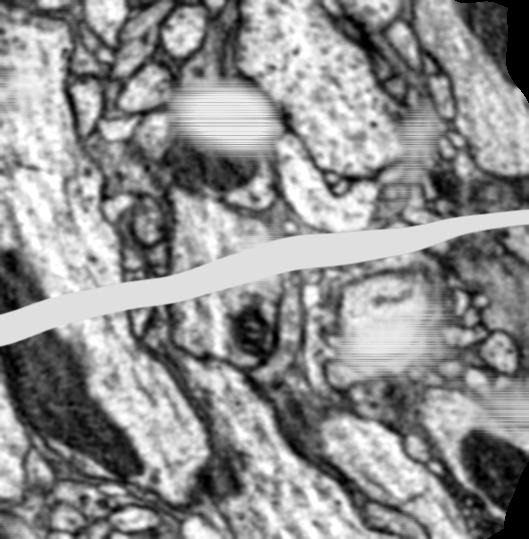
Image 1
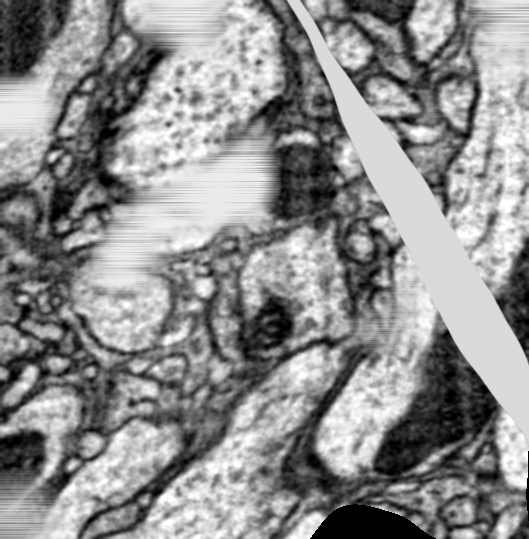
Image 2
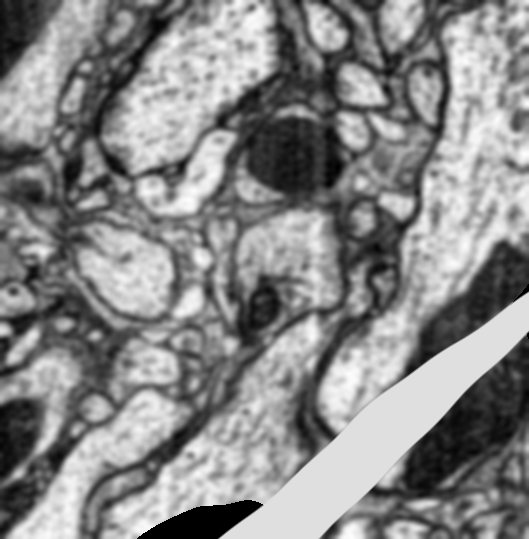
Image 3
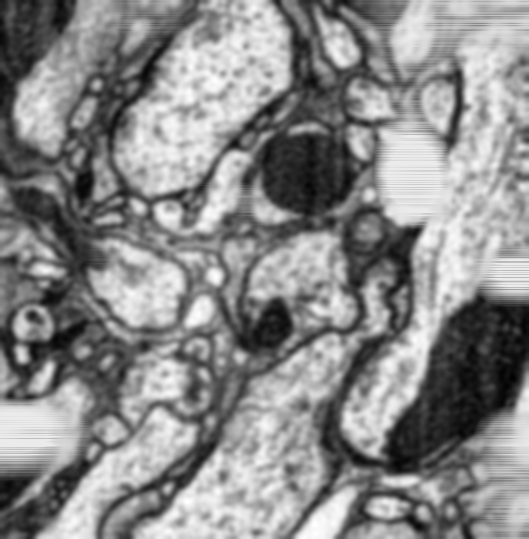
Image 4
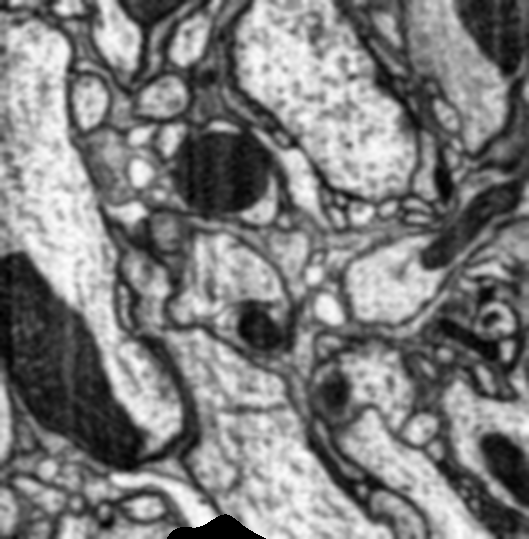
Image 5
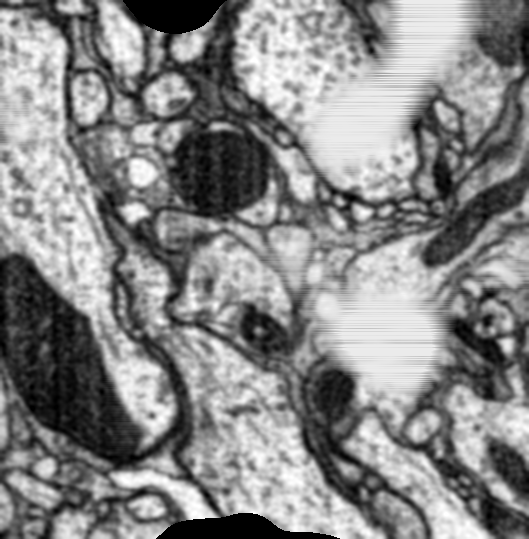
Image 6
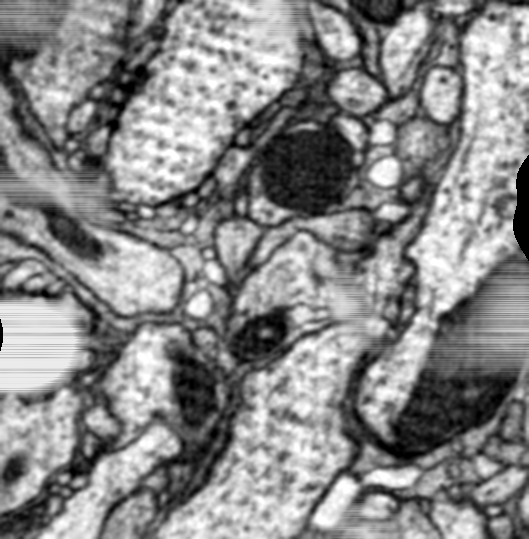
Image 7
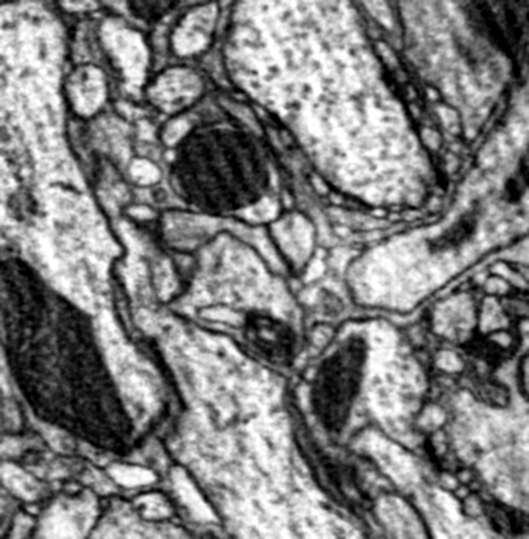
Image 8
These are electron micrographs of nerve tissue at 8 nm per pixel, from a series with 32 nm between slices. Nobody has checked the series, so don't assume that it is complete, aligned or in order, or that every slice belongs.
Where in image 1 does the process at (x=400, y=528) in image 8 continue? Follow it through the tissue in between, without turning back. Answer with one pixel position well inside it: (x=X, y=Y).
(x=392, y=520)

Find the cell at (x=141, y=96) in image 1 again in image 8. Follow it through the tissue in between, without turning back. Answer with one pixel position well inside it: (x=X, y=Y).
(x=175, y=89)

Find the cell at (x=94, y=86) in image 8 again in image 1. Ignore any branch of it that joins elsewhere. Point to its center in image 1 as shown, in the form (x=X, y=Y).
(x=86, y=94)

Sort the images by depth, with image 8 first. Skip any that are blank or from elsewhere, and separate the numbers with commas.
8, 7, 6, 5, 4, 3, 2, 1

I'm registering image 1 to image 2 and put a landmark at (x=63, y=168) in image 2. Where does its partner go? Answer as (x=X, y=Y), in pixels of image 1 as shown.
(x=447, y=152)

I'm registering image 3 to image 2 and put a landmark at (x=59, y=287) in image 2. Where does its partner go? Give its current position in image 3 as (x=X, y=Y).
(x=69, y=251)

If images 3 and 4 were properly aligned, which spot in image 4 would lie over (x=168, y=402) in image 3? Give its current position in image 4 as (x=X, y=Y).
(x=179, y=417)

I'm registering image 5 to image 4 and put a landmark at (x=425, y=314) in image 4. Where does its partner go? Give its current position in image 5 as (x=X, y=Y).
(x=103, y=314)

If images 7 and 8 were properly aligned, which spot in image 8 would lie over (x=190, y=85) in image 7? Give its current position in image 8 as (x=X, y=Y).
(x=338, y=85)

